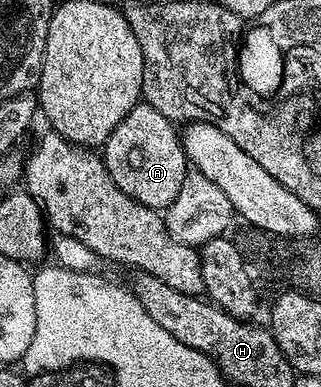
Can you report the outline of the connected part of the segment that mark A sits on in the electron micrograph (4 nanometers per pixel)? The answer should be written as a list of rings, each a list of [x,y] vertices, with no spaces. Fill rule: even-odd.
[[[145,102],[138,103],[124,118],[124,122],[112,130],[104,145],[104,159],[112,182],[116,182],[116,186],[120,186],[120,190],[124,190],[124,194],[136,202],[155,210],[165,210],[172,202],[176,202],[176,194],[180,194],[180,186],[184,186],[188,171],[186,151],[182,149],[182,137],[175,121],[164,118],[160,110]]]

